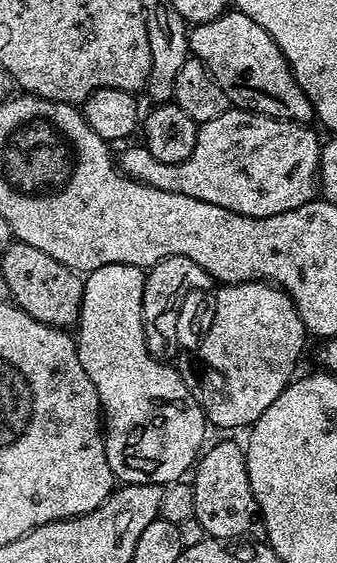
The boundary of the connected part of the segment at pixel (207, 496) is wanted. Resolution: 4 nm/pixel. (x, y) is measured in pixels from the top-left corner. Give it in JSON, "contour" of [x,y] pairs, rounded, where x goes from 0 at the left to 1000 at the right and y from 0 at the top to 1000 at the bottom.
{"contour":[[[697,785],[617,790],[573,829],[579,918],[596,924],[605,950],[641,959],[709,956],[745,933],[760,933],[769,897],[751,881],[733,837],[733,801]]]}

